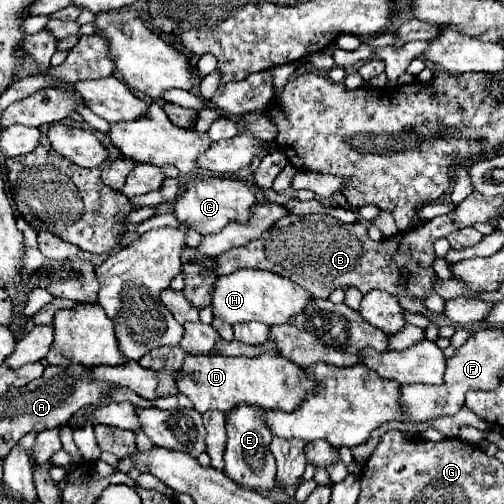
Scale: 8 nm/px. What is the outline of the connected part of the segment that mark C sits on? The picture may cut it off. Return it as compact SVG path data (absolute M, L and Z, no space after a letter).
M196 176L192 182L186 184L186 192L176 200L176 218L178 222L188 224L192 230L200 232L202 236L220 232L228 222L246 224L252 216L252 206L256 204L256 194L240 180L230 178L200 178Z

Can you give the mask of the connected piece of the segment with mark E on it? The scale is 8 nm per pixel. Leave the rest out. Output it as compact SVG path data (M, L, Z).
M238 404L226 414L226 450L224 450L224 472L236 484L244 488L262 488L270 490L276 484L276 462L270 452L270 428L264 416L258 414L248 404Z

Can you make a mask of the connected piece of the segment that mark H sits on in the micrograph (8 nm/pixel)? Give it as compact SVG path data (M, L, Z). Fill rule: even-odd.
M236 270L228 276L220 276L214 284L212 292L212 306L214 316L228 322L228 324L244 324L244 322L262 322L268 326L276 324L290 324L294 316L298 316L304 308L312 302L310 292L302 286L264 270Z

